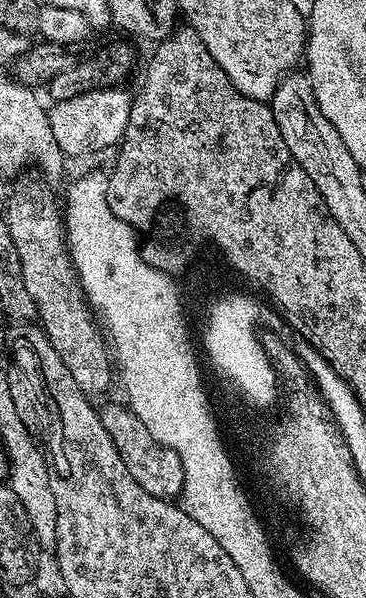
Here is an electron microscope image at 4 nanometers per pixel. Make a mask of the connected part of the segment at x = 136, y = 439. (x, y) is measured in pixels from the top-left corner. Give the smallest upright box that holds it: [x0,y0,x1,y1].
[100,403,185,501]

